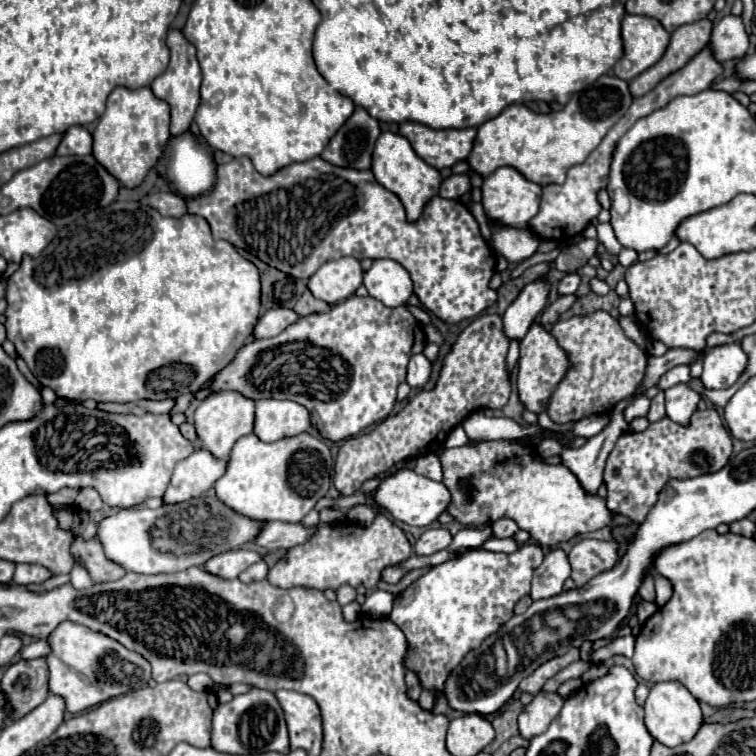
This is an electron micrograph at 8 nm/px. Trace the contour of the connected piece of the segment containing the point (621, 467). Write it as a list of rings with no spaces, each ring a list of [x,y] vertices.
[[[713,407],[695,411],[689,419],[689,425],[679,425],[669,417],[663,417],[641,433],[627,431],[617,439],[613,451],[607,457],[603,475],[607,485],[607,509],[613,515],[631,519],[633,523],[643,523],[667,481],[719,471],[729,461],[731,451],[731,435]]]

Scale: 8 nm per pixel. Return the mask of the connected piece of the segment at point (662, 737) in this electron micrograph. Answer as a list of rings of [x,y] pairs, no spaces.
[[[677,681],[655,683],[643,707],[645,707],[645,725],[649,733],[653,735],[653,739],[657,739],[665,747],[677,747],[681,743],[687,743],[697,735],[699,727],[703,725],[699,701]]]

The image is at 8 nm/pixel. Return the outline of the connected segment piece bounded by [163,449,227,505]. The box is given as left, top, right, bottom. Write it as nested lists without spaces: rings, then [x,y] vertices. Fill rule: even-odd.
[[[195,449],[187,459],[175,465],[173,477],[165,489],[163,503],[173,505],[201,497],[225,473],[227,461],[217,461],[209,451]]]

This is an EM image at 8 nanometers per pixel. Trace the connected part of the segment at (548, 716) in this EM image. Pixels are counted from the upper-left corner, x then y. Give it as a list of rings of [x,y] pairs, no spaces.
[[[537,693],[535,699],[519,715],[519,733],[525,739],[541,735],[559,715],[565,699],[559,693]]]

